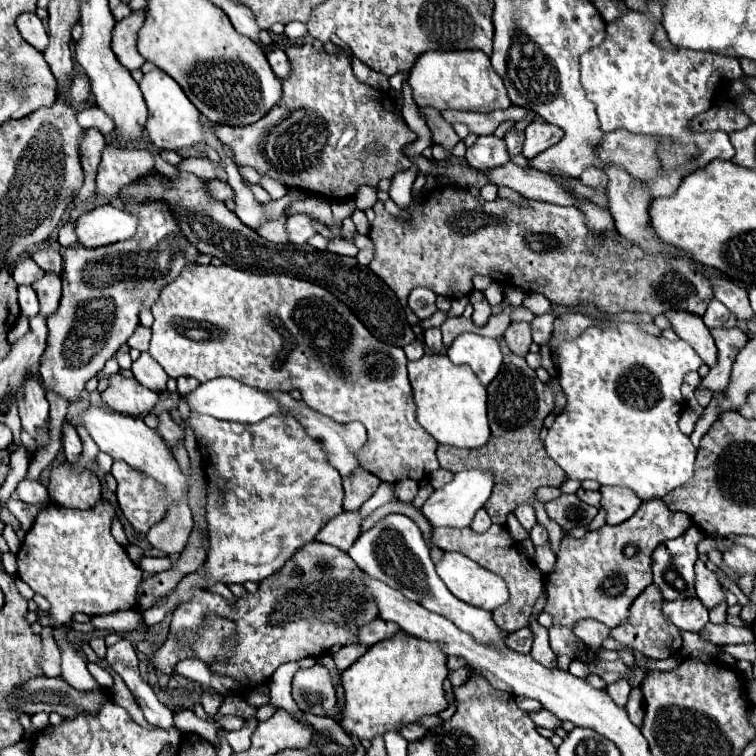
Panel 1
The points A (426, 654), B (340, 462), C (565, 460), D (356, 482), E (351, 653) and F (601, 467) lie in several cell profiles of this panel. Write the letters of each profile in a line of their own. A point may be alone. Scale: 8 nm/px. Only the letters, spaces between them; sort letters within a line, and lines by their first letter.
A
B
C F
D
E

